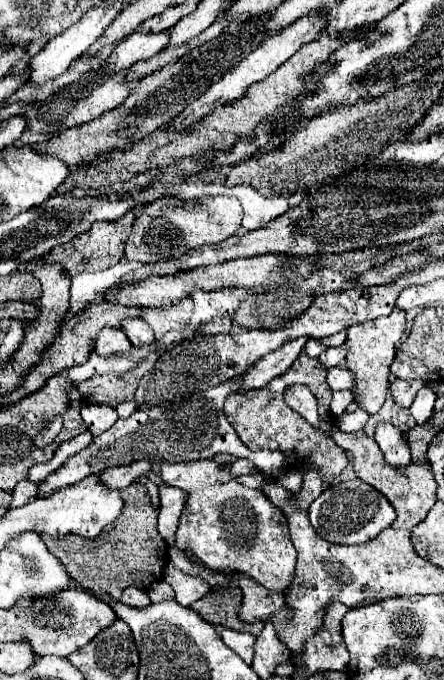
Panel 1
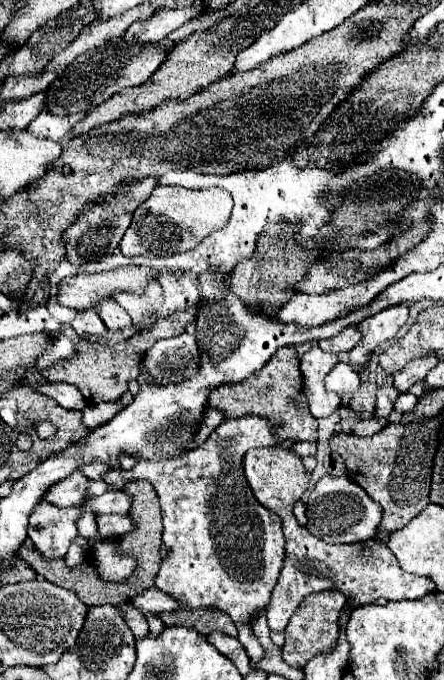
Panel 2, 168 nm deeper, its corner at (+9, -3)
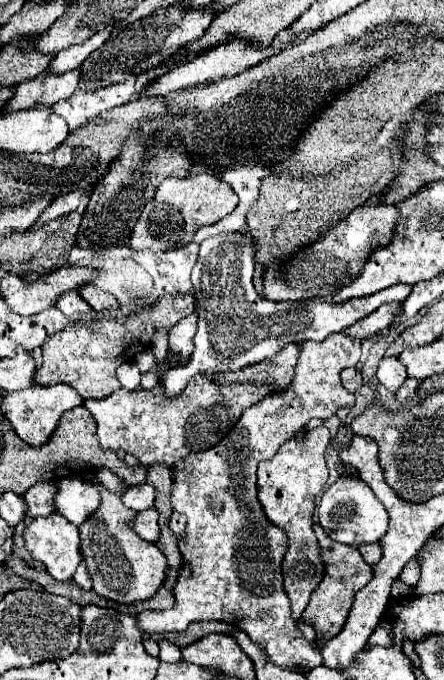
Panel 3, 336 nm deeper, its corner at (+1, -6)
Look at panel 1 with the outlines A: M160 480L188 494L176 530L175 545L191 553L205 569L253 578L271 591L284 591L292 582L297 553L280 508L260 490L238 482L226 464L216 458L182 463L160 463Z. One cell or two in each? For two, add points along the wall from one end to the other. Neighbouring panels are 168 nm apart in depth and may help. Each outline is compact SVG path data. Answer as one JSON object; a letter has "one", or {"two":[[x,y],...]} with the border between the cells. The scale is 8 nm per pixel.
{"A":"one"}

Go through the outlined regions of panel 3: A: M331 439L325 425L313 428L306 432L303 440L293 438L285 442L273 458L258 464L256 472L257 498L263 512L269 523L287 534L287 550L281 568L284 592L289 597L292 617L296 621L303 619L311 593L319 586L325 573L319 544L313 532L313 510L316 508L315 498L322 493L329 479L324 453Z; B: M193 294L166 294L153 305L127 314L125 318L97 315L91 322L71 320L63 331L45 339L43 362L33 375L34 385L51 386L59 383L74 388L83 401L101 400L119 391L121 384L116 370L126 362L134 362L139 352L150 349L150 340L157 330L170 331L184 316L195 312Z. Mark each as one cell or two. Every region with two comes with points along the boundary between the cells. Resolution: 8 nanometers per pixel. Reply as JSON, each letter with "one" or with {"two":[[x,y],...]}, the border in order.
{"A":"one","B":"one"}

